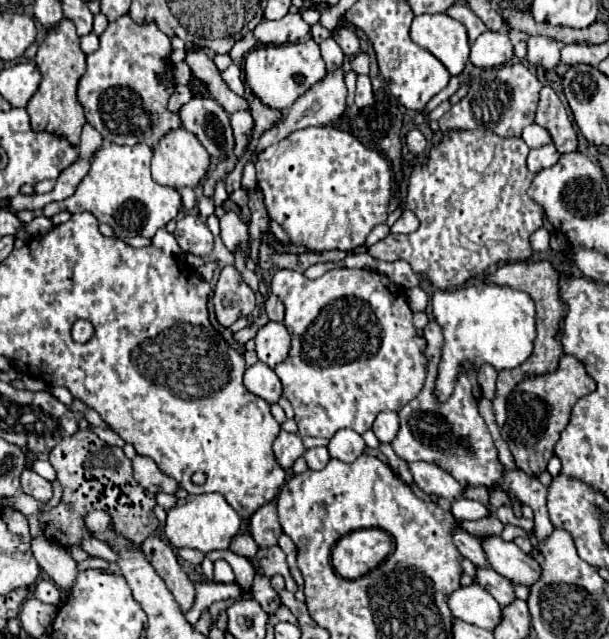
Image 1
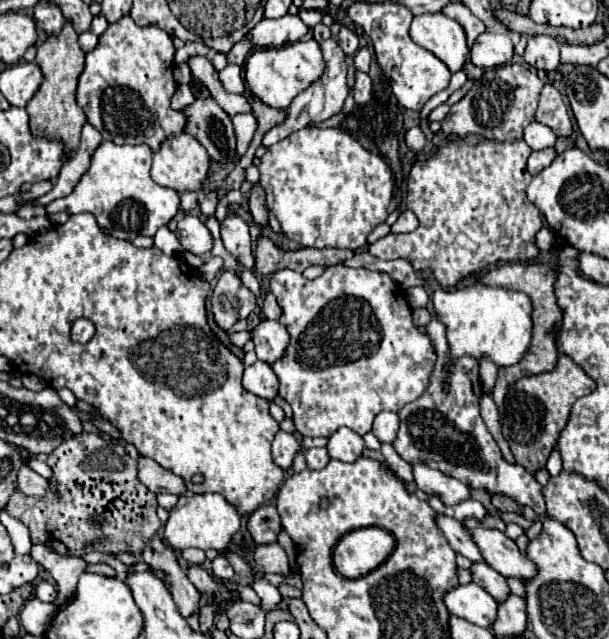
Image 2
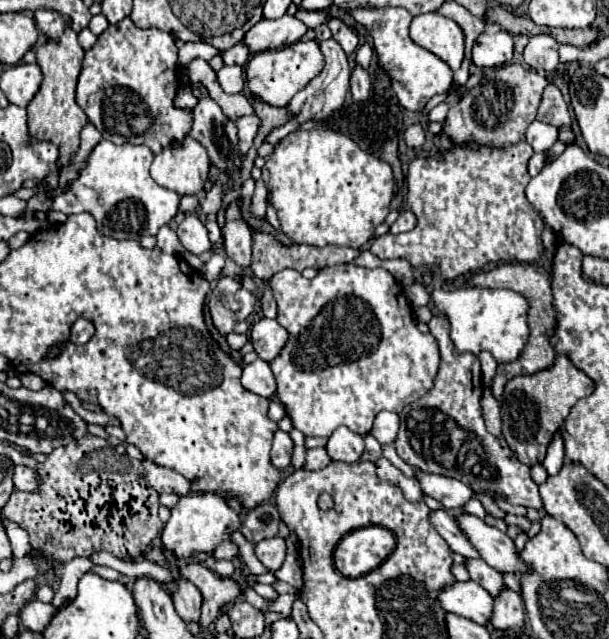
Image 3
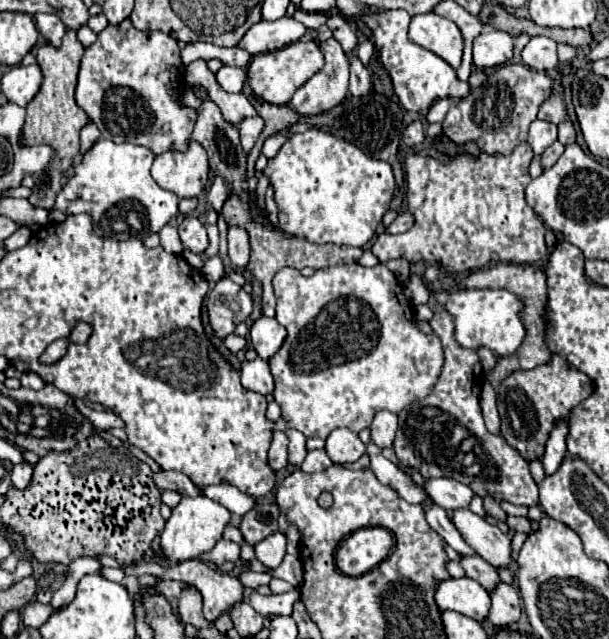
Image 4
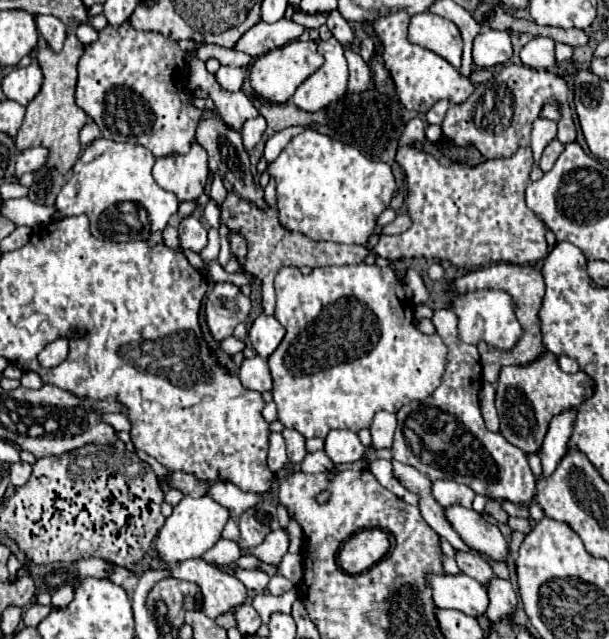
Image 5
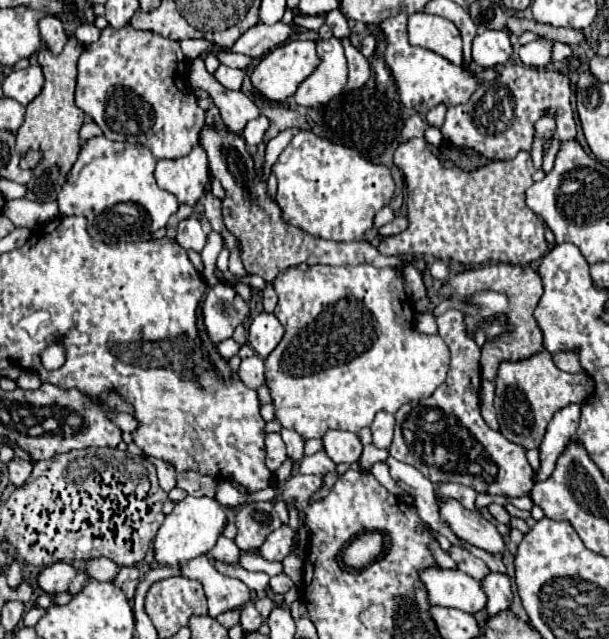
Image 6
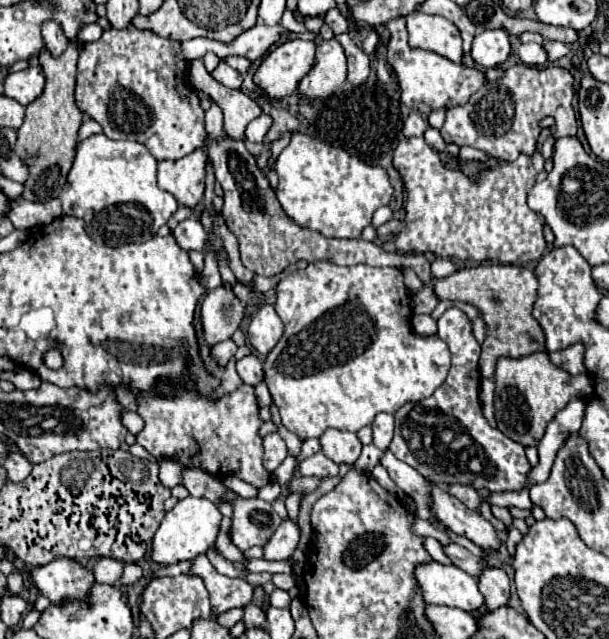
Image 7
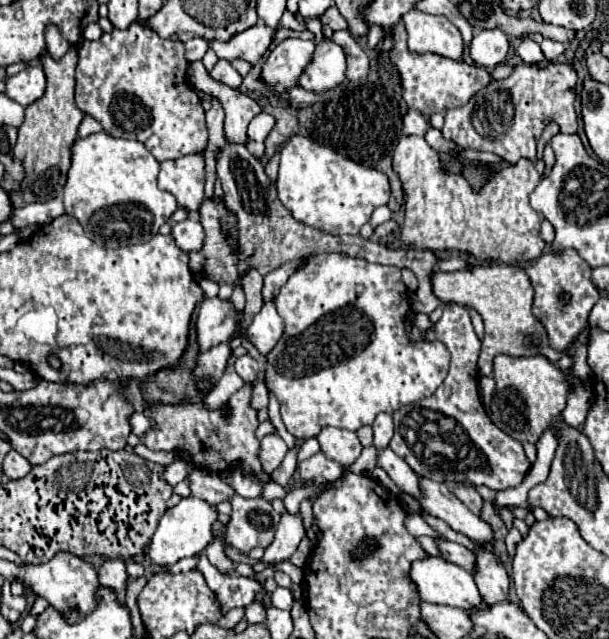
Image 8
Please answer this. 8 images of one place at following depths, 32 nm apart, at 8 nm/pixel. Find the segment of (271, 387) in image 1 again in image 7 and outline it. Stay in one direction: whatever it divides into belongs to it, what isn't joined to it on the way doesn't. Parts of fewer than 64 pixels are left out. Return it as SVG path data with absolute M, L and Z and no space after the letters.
M254 354L240 358L240 360L236 362L236 372L238 372L238 376L244 380L244 384L250 384L250 386L256 386L256 384L262 382L262 378L264 378L262 364L260 364L258 356L254 356Z

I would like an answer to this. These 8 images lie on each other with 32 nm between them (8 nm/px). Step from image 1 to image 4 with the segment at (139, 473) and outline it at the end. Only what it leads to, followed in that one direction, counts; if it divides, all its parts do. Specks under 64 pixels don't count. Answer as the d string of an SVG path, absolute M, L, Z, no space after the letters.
M164 470L154 474L154 482L160 490L176 490L182 496L200 496L202 488L196 488L196 484L192 484L192 480L188 476L184 476L182 472L174 472L174 470Z

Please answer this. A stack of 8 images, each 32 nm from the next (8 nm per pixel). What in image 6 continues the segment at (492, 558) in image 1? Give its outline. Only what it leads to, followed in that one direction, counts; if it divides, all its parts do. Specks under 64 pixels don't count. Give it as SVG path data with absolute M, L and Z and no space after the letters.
M436 498L438 508L440 508L440 518L444 524L452 528L452 532L458 538L468 540L470 544L488 550L492 554L502 554L504 550L504 540L498 534L496 526L490 524L478 510L468 510L464 508L458 500L440 500Z

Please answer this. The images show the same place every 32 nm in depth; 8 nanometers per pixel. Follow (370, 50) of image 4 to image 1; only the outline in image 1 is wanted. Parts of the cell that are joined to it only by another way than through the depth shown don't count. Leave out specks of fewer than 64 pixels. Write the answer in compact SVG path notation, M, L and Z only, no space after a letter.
M360 52L350 62L344 62L344 72L348 72L348 70L354 70L356 74L368 75L370 70L370 58L368 58L368 54Z

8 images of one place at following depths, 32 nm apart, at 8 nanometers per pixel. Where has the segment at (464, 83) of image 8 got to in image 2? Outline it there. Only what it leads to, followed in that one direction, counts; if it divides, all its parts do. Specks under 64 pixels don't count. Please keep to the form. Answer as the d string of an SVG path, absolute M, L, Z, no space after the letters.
M358 2L348 8L348 16L364 28L364 32L372 38L374 52L384 76L390 80L390 88L398 102L408 110L422 110L422 106L438 92L446 90L452 78L448 66L438 60L432 52L414 44L408 36L408 26L412 22L412 12L406 6L384 2L384 4L368 4Z

